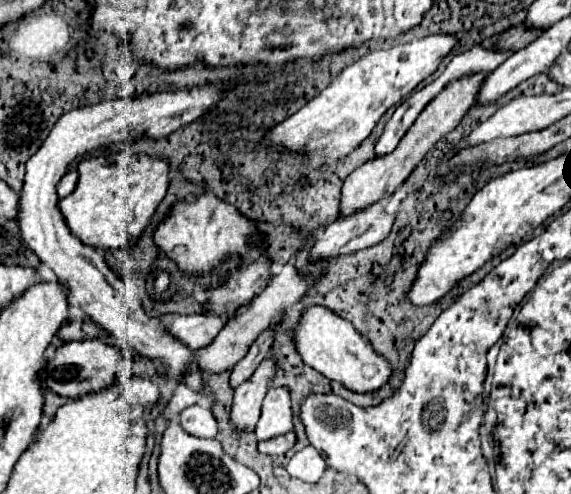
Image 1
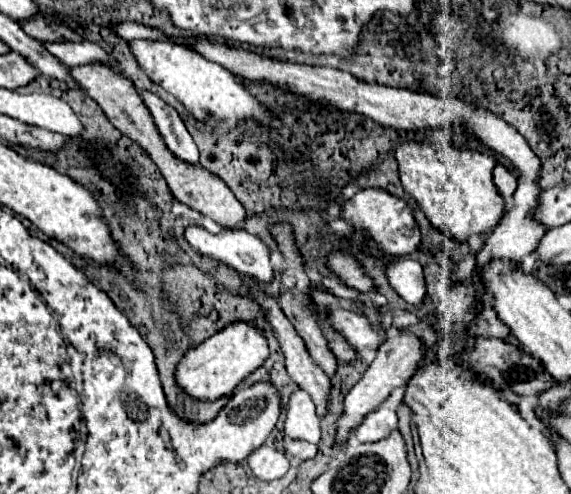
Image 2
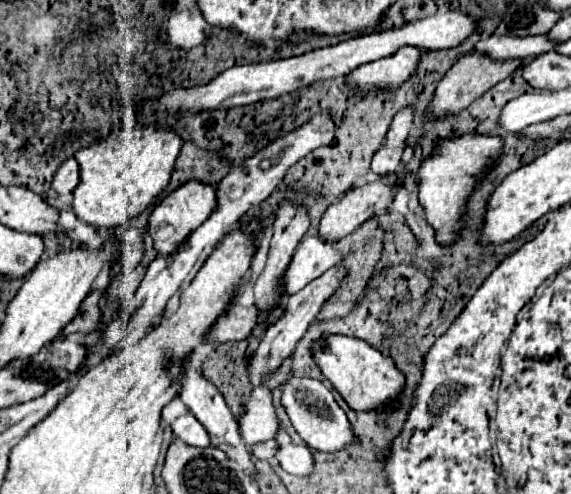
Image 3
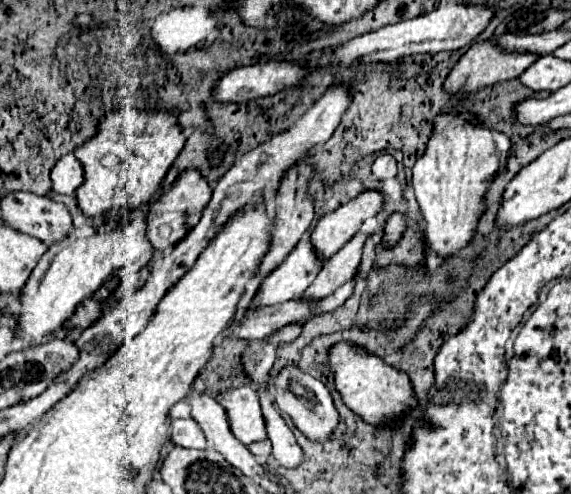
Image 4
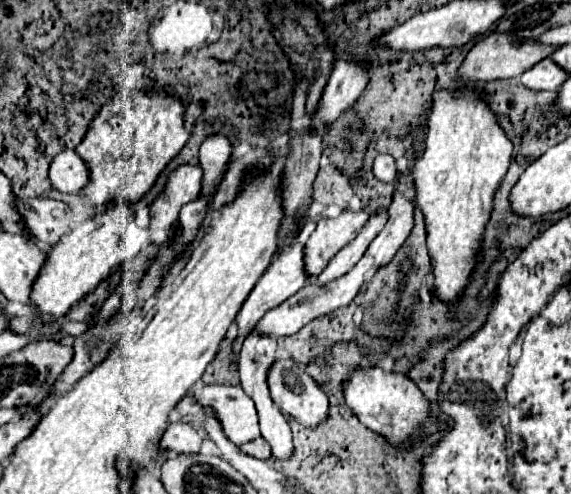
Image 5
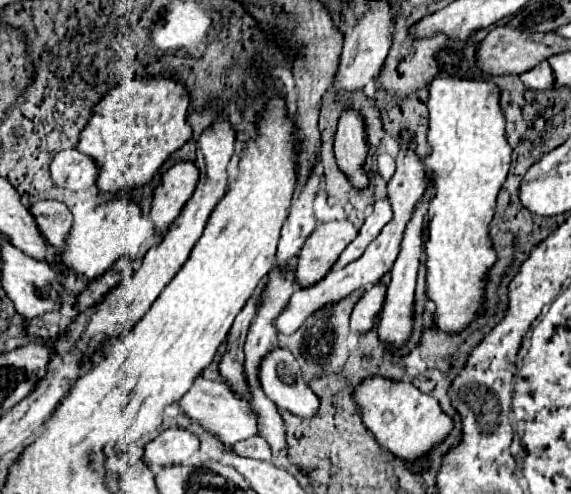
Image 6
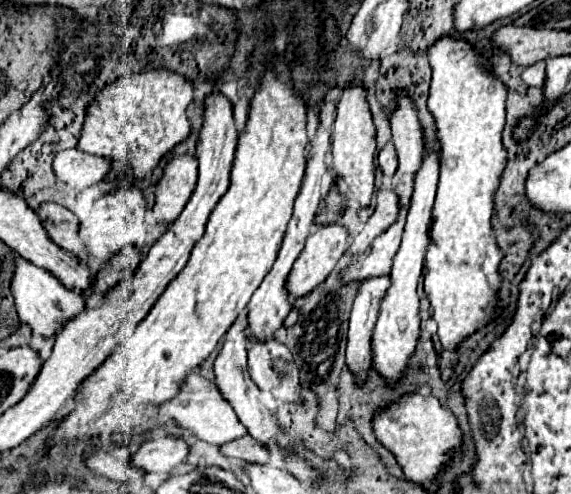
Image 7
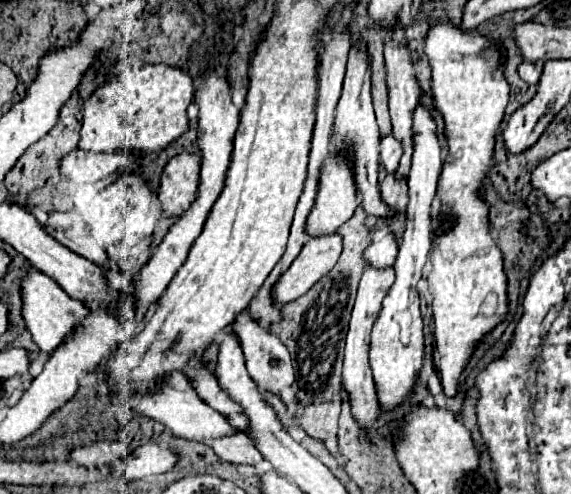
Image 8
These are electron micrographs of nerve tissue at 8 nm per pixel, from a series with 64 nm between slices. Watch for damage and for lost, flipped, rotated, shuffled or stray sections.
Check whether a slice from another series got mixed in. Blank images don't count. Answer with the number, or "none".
none

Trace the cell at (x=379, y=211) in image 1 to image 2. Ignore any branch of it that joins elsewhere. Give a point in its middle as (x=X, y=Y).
(x=234, y=247)

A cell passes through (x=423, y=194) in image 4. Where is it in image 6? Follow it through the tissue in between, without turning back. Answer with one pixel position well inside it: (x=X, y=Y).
(x=469, y=159)

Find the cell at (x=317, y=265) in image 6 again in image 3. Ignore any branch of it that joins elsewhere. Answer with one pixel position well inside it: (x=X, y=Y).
(x=357, y=206)

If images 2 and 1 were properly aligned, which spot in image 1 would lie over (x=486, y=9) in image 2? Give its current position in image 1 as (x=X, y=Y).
(x=84, y=9)

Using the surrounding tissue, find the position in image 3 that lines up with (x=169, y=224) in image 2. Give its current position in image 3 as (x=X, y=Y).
(x=401, y=224)

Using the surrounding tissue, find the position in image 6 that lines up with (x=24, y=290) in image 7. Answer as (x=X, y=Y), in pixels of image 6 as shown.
(x=24, y=290)

